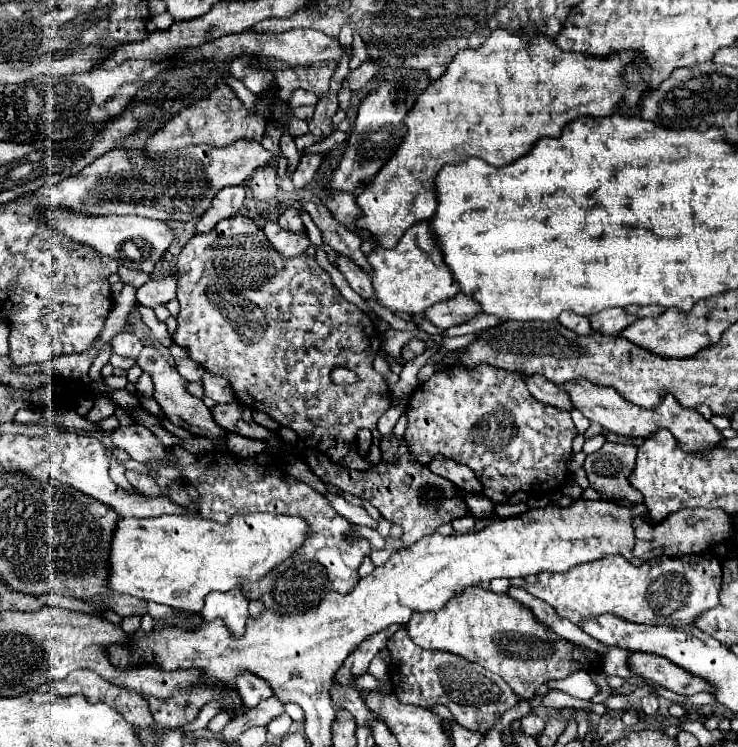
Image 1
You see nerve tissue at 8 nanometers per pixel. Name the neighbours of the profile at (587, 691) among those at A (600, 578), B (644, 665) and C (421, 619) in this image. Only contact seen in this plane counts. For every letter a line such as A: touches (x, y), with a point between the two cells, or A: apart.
A: apart
B: apart
C: touches (553, 680)

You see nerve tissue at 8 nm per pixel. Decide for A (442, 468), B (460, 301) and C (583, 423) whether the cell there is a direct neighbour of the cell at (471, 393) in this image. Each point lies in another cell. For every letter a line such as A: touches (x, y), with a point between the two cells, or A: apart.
A: touches (461, 464)
B: apart
C: touches (573, 423)

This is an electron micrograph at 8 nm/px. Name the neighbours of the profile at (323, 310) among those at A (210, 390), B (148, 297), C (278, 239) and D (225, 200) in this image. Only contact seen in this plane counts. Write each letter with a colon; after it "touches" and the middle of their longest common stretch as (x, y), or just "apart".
A: touches (225, 380)
B: touches (177, 281)
C: touches (273, 247)
D: touches (217, 223)

